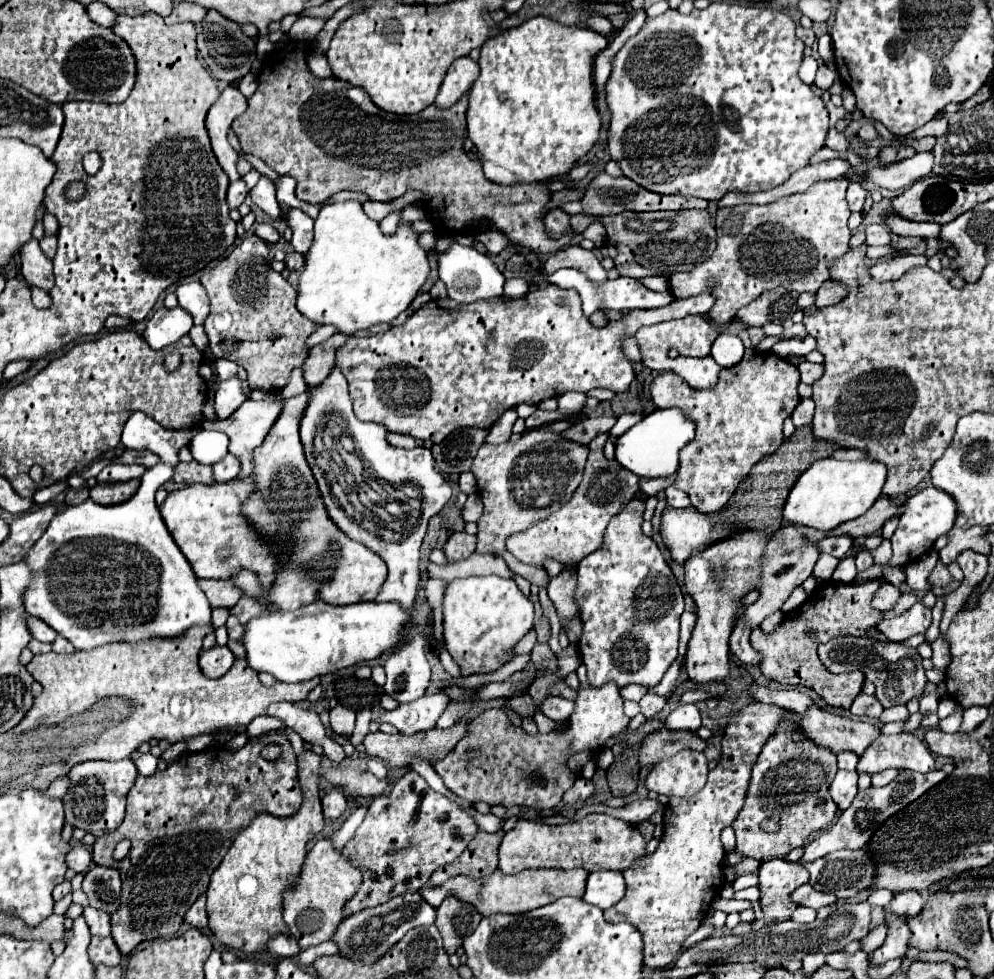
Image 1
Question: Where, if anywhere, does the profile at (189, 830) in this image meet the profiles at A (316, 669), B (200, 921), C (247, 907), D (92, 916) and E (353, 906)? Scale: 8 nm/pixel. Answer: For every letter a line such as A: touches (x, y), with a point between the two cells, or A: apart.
A: apart
B: touches (190, 907)
C: touches (259, 814)
D: touches (110, 925)
E: apart

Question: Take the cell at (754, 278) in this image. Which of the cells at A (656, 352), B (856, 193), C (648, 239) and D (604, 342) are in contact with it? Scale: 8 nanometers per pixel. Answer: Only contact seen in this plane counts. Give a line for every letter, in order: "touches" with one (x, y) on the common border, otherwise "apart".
A: touches (712, 321)
B: touches (846, 199)
C: touches (702, 261)
D: touches (699, 294)

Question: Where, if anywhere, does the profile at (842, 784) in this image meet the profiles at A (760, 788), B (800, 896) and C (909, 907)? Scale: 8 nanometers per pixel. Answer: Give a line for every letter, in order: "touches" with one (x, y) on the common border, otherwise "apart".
A: touches (830, 793)
B: apart
C: apart

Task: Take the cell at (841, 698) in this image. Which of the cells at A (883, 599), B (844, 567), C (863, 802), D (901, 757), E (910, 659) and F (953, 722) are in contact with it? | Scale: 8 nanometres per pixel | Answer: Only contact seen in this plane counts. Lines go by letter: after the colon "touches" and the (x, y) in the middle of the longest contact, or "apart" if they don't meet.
A: touches (871, 600)
B: touches (841, 581)
C: apart
D: apart
E: touches (836, 637)
F: apart

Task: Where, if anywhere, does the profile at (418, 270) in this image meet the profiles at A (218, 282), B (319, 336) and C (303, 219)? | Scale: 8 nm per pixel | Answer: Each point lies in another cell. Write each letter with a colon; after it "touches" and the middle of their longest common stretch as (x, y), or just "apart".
A: touches (303, 313)
B: touches (331, 324)
C: touches (312, 237)

